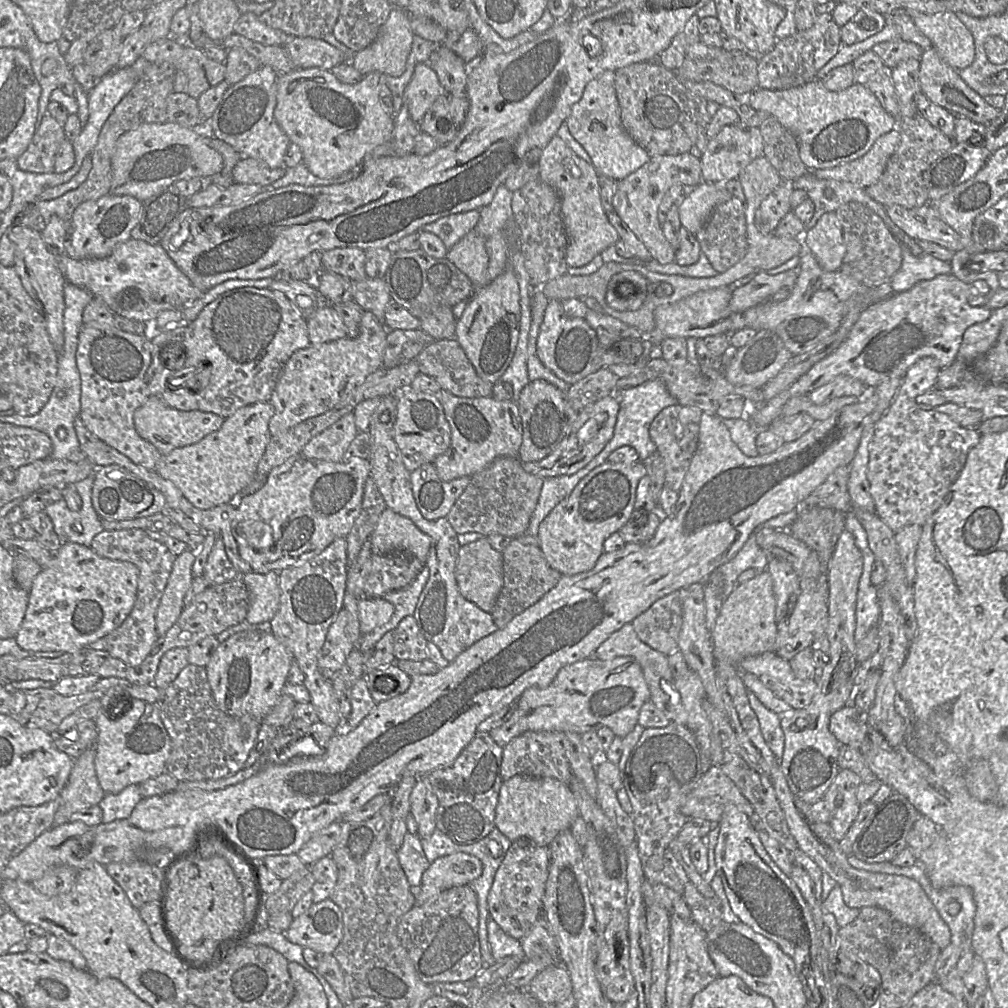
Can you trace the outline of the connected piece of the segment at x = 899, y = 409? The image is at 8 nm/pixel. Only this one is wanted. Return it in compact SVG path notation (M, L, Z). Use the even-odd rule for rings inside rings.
M931 357L918 360L907 370L894 401L876 423L868 446L867 479L875 513L893 532L908 525L922 526L944 503L970 450L982 437L977 428L960 426L933 407L916 403L917 396L935 388L940 370Z

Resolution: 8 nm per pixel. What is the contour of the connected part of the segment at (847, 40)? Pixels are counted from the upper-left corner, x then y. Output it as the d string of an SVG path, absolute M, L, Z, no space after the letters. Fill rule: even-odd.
M859 10L845 25L840 27L843 45L852 45L878 34L886 25L886 17L876 11Z

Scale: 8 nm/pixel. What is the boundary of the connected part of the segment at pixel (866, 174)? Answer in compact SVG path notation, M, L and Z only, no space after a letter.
M896 127L881 135L863 156L834 168L816 170L816 176L866 188L878 181L899 143L900 132Z

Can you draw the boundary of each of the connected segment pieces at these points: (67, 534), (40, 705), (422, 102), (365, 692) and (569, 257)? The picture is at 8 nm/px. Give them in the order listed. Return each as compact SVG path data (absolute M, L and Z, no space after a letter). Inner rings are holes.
M94 473L74 483L82 499L82 506L78 511L70 510L64 498L50 503L44 510L51 518L53 531L62 543L73 542L89 546L94 536L104 530L102 519L91 503L93 482Z
M109 677L101 678L84 692L71 696L60 695L52 688L23 691L26 705L14 717L25 727L39 728L51 734L58 731L61 722L81 706L100 699L110 688L129 685L125 679Z
M428 62L418 63L404 92L412 119L421 123L437 98L445 93L435 70Z
M364 677L358 679L353 685L350 702L351 712L335 727L336 734L346 734L356 728L376 706Z
M556 135L542 150L538 178L550 185L561 199L562 219L568 236L565 260L569 267L585 266L620 240L601 204L599 173L591 163L580 158Z

